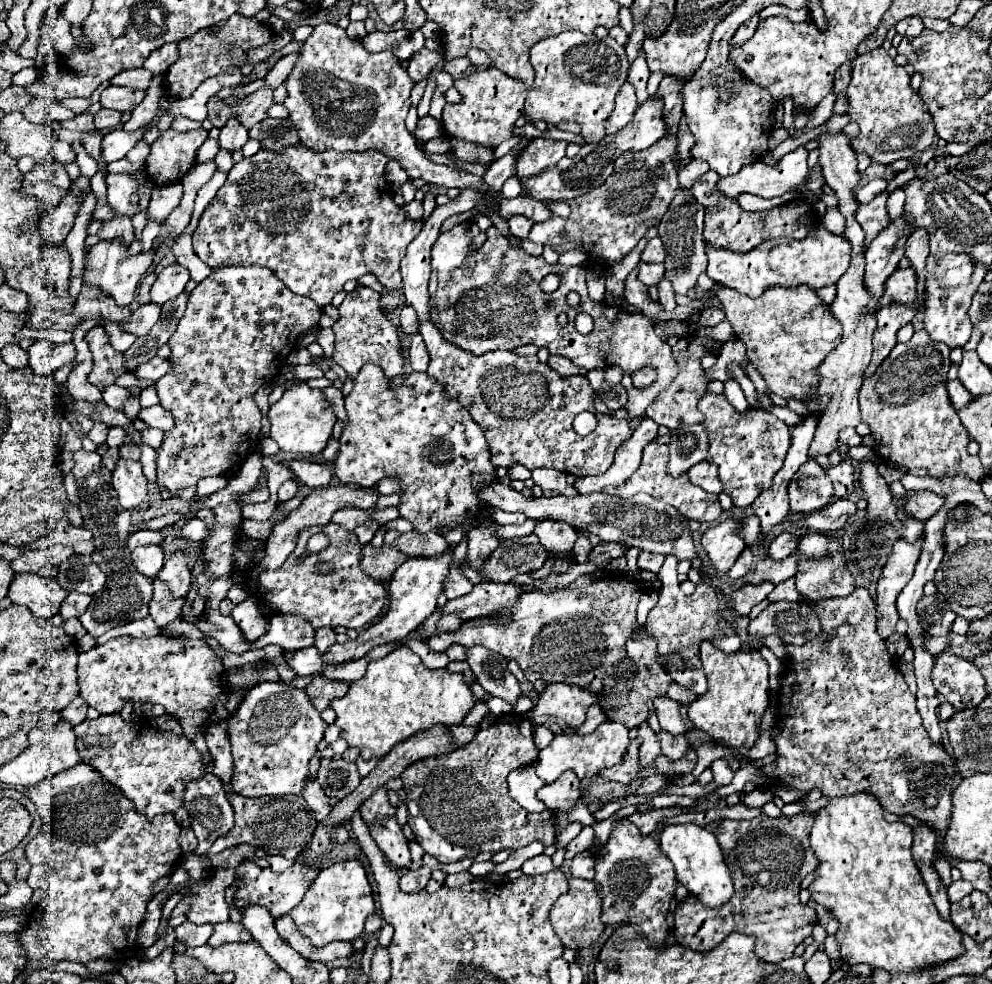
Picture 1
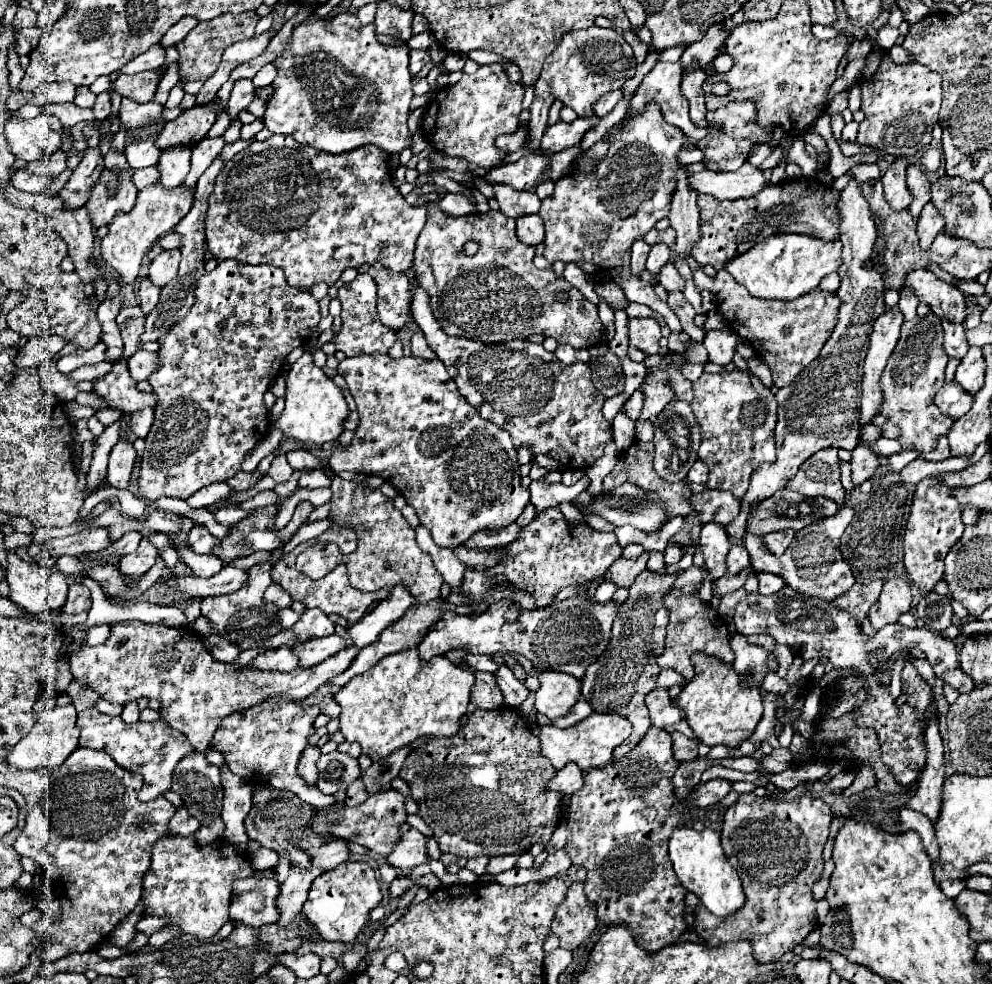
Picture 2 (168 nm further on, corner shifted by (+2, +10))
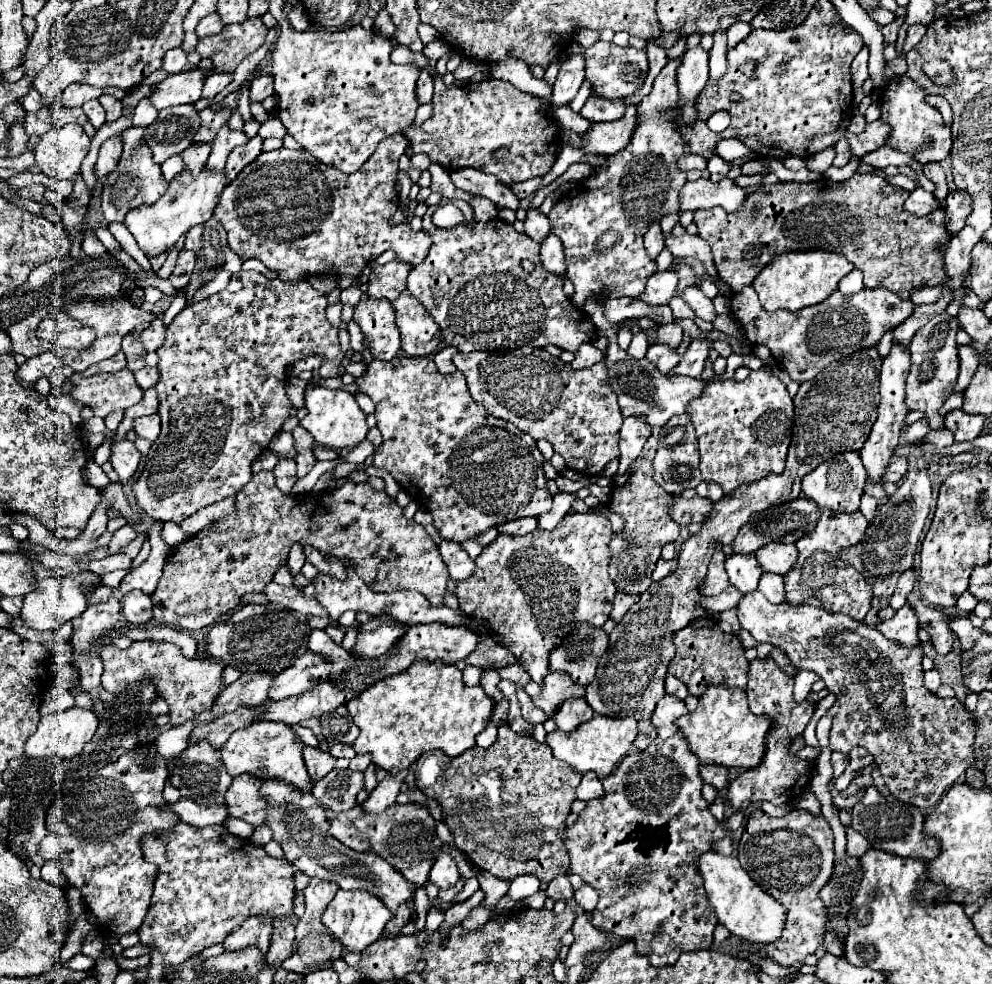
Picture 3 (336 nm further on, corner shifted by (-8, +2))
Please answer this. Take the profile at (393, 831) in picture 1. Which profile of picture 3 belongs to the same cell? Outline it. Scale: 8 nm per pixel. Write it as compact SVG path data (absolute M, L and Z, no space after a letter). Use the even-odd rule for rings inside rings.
M447 853L439 855L439 861L435 861L431 869L431 881L441 889L451 889L459 879L461 879L461 873L457 869L457 863L451 859L451 855Z

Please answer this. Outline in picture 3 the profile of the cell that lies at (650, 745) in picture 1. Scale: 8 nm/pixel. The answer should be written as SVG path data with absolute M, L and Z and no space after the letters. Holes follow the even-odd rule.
M675 733L673 737L669 737L667 741L659 741L659 739L653 739L649 743L647 749L643 751L637 751L637 753L631 753L627 755L619 767L613 769L611 777L603 779L603 787L605 787L605 797L601 799L593 799L587 803L587 807L579 813L577 821L573 827L567 827L563 831L563 843L565 843L565 851L569 853L569 859L571 859L571 873L577 873L583 877L583 881L587 885L591 885L593 889L599 891L599 903L597 903L597 909L593 911L593 919L591 923L601 929L601 931L607 931L607 933L615 933L623 939L631 939L635 941L635 947L639 953L643 953L645 957L649 957L651 965L655 967L663 967L663 965L675 965L679 955L685 953L685 951L703 951L703 949L709 949L711 943L713 943L713 931L715 931L715 925L717 925L717 917L715 917L715 911L711 909L709 901L707 901L707 893L703 889L703 879L699 877L699 855L707 853L713 849L713 845L717 841L721 841L725 835L727 835L727 829L723 827L723 823L719 823L711 811L709 811L709 805L707 801L701 797L701 787L703 787L703 779L699 775L699 761L695 761L695 755L687 749L687 743L683 741L681 733Z

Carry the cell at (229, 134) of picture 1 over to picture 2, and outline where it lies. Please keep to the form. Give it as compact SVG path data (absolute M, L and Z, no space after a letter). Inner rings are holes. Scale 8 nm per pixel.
M241 79L235 83L229 103L227 103L227 113L231 117L231 123L239 119L239 113L247 109L247 105L255 99L255 87L249 79Z

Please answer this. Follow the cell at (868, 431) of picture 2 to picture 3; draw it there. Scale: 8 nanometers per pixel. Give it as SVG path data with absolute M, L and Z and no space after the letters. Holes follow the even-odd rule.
M921 419L921 421L913 423L913 425L909 425L909 427L903 431L903 437L905 437L909 443L915 443L915 439L923 439L929 431L931 431L929 423L927 423L925 419Z

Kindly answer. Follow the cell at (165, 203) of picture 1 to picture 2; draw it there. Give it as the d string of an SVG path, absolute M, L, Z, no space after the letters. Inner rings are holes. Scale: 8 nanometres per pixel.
M169 149L169 153L161 153L159 157L159 185L165 189L179 187L185 175L189 173L189 157L191 149Z

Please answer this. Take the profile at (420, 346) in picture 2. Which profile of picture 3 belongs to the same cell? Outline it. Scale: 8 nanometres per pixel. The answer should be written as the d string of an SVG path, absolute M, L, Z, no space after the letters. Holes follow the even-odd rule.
M443 347L441 351L437 351L437 353L433 355L433 361L435 361L439 373L449 375L449 373L455 373L455 371L457 371L457 367L453 365L453 355L455 355L455 353L457 353L457 349L453 349L453 347Z

